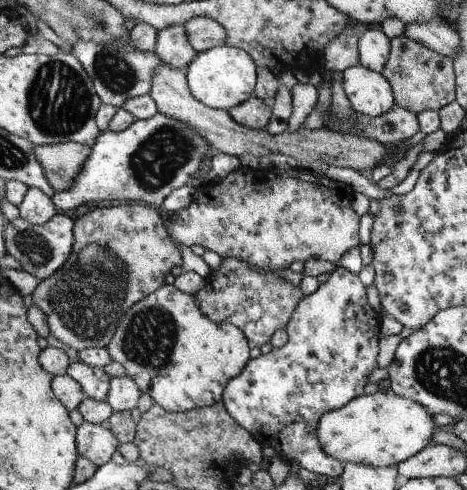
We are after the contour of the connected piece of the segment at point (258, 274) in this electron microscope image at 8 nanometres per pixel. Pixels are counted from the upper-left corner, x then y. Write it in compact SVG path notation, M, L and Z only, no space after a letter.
M223 257L216 270L204 278L204 286L193 296L199 311L212 322L227 322L245 336L249 349L269 343L271 336L288 324L293 310L303 297L300 287L279 276L280 270L250 268L236 257Z

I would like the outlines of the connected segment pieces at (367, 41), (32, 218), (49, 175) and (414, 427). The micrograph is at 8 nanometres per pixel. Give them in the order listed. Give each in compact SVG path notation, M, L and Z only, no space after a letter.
M369 27L358 36L356 50L358 65L381 73L389 53L389 42L385 34L377 27Z
M34 187L27 188L17 208L19 217L31 225L43 225L49 218L57 214L50 198Z
M75 142L35 145L32 148L45 181L53 191L63 191L72 185L73 178L89 155L90 148Z
M390 389L369 396L360 395L342 408L323 414L316 438L321 449L341 464L360 463L373 467L393 467L432 444L435 432L432 416L413 400L395 395Z

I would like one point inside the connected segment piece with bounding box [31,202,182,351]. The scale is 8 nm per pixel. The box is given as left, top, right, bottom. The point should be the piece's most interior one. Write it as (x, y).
(120, 254)

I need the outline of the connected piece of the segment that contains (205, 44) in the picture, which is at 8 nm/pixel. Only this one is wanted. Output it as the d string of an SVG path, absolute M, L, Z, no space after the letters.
M192 17L181 26L187 43L196 54L215 46L224 45L223 28L208 17Z

